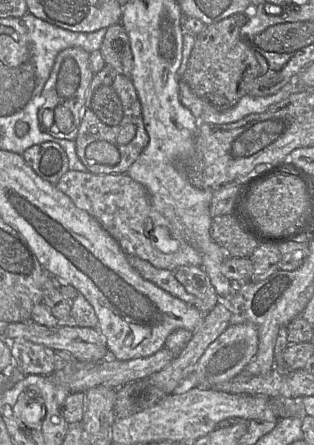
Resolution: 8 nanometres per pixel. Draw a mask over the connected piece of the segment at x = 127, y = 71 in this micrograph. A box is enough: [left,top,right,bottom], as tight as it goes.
[100,23,133,78]

